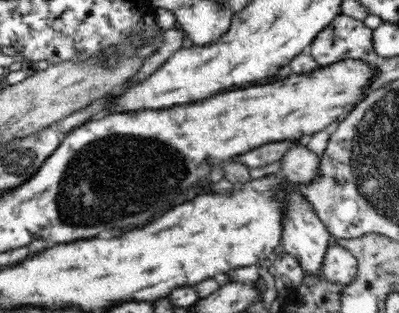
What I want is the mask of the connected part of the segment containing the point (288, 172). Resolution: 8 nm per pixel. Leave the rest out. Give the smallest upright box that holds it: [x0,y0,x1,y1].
[280,144,321,185]

